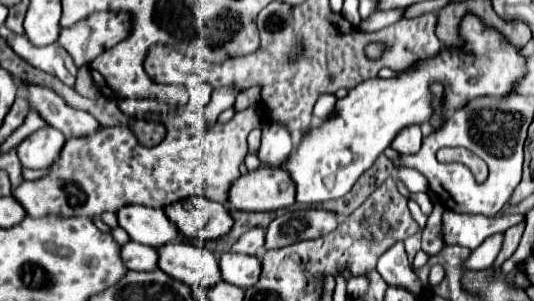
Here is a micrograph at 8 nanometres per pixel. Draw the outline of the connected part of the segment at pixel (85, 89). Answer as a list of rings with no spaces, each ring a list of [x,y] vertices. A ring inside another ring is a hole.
[[[81,67],[79,73],[77,73],[77,83],[75,83],[75,91],[79,91],[83,97],[97,97],[99,95],[99,89],[95,87],[93,79],[91,79],[91,73],[87,67]]]

